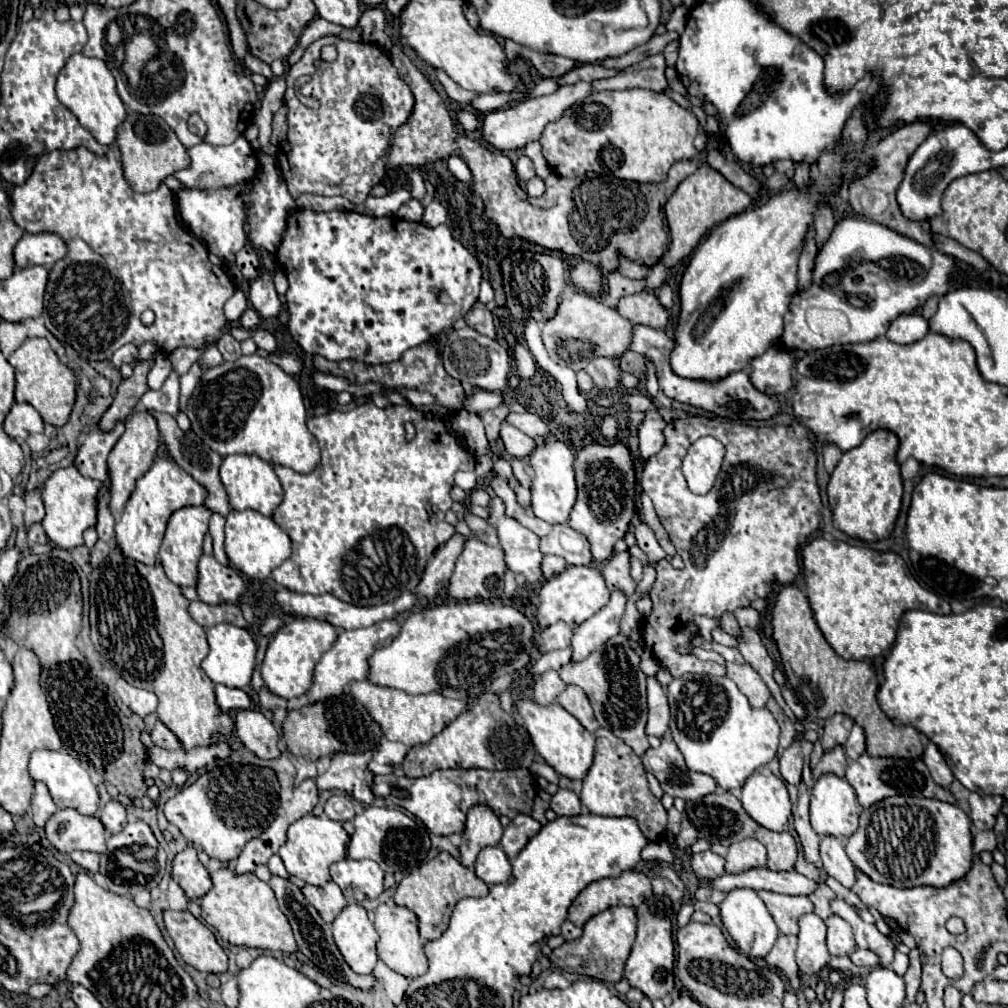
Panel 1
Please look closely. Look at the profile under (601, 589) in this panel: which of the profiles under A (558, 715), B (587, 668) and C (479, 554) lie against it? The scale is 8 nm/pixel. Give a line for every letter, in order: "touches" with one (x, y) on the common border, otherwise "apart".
A: apart
B: apart
C: apart

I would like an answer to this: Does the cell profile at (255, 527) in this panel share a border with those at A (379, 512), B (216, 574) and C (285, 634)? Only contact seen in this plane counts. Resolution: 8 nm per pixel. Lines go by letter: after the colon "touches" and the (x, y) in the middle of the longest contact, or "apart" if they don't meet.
A: touches (290, 541)
B: touches (237, 569)
C: apart

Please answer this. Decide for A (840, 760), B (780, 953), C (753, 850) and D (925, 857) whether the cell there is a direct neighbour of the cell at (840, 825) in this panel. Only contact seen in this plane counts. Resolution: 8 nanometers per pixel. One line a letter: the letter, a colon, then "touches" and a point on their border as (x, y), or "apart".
A: touches (830, 772)
B: apart
C: apart
D: touches (857, 825)

